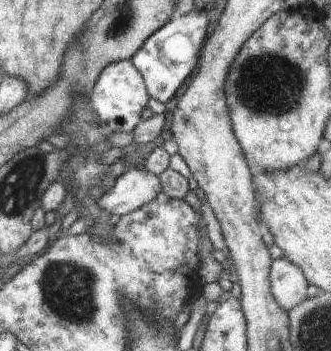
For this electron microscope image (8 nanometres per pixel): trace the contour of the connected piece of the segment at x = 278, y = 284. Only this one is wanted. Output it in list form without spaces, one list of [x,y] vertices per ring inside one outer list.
[[[287,258],[272,260],[270,275],[271,295],[281,309],[288,311],[307,299],[309,283],[303,270]]]

